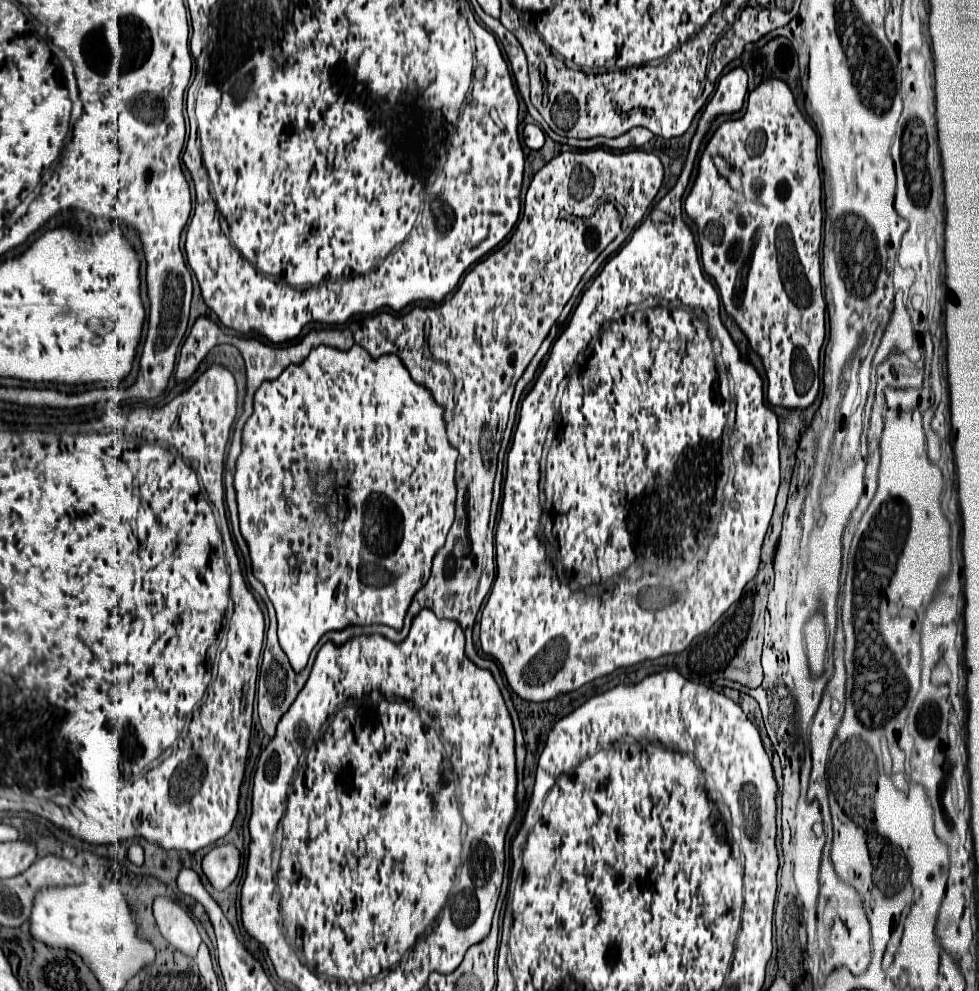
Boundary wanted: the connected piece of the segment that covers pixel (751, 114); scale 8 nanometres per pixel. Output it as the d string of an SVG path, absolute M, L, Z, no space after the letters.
M762 81L750 91L744 115L724 121L714 131L702 151L698 177L684 201L684 209L696 223L700 259L706 275L714 279L726 313L736 321L752 351L762 359L768 379L768 403L784 409L808 409L820 393L820 349L826 337L820 257L822 178L818 135L811 122L800 113L784 81Z

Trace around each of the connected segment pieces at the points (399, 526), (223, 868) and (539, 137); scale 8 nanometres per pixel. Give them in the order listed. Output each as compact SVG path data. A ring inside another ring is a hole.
M320 345L320 347L310 351L310 355L304 359L304 363L290 365L288 369L284 369L284 373L276 381L262 383L262 387L256 391L256 397L254 397L254 415L248 419L248 423L244 427L244 433L242 433L242 453L240 453L238 463L236 463L234 487L236 487L238 511L240 511L240 531L242 531L246 543L250 547L252 569L254 569L256 579L264 583L266 593L268 593L268 597L270 597L270 601L276 609L278 639L280 639L280 645L282 645L284 653L288 655L294 671L302 671L306 667L314 645L320 641L320 637L326 631L344 629L346 625L372 625L372 623L382 623L382 625L390 625L394 629L402 629L404 611L408 609L408 603L412 601L412 595L428 581L430 567L432 567L432 557L444 545L446 533L448 533L448 529L454 521L454 501L456 501L454 467L456 467L456 457L458 457L456 449L446 439L442 407L434 403L432 395L428 395L428 389L424 389L424 387L420 387L418 383L412 381L412 377L408 375L408 369L402 365L402 361L396 355L382 355L380 359L370 359L370 355L360 345L354 345L350 351L338 351L338 349L330 349L326 345ZM330 473L334 473L334 489L330 489L328 495L332 499L336 499L338 505L342 505L338 509L338 519L340 519L342 529L338 529L336 523L329 523L327 520L322 524L324 531L308 527L308 531L316 533L316 541L308 541L312 545L306 547L306 551L304 549L296 551L294 549L294 527L290 527L289 515L280 515L280 503L284 503L284 482L300 482L302 481L300 479L305 479L305 488L308 488L305 490L311 494L311 502L314 508L316 491L312 489L314 483L311 477L315 475L324 477L324 475L330 475Z
M216 845L202 859L202 873L216 891L224 891L240 869L240 853L234 845Z
M526 125L522 137L530 149L540 149L544 145L544 131L538 125Z

